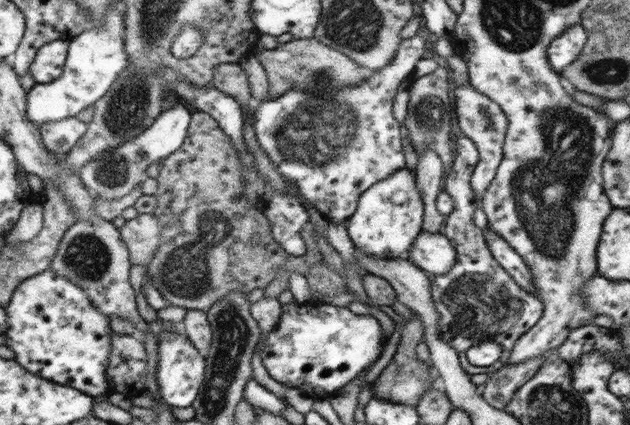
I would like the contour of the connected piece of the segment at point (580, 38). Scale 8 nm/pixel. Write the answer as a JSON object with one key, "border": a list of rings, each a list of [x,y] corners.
{"border":[[[581,24],[563,31],[547,47],[546,57],[549,65],[561,75],[563,69],[574,63],[587,42],[587,34]]]}

